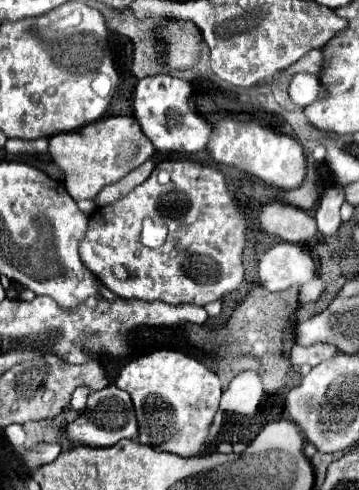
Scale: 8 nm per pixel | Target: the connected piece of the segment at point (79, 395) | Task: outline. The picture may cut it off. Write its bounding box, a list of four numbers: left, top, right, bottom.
[69,388,91,412]

